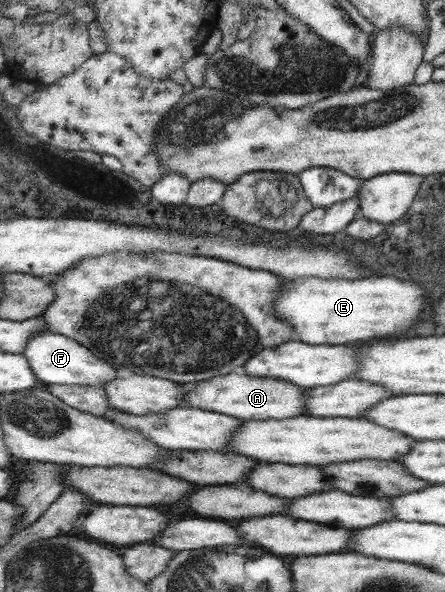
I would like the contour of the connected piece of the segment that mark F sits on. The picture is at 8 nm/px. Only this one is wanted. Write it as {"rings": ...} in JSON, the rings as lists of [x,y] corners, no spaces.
{"rings":[[[37,332],[26,341],[22,356],[29,361],[29,368],[33,370],[33,376],[38,378],[40,385],[100,385],[120,374],[106,364],[106,361],[94,356],[90,350],[70,337],[58,333]]]}

